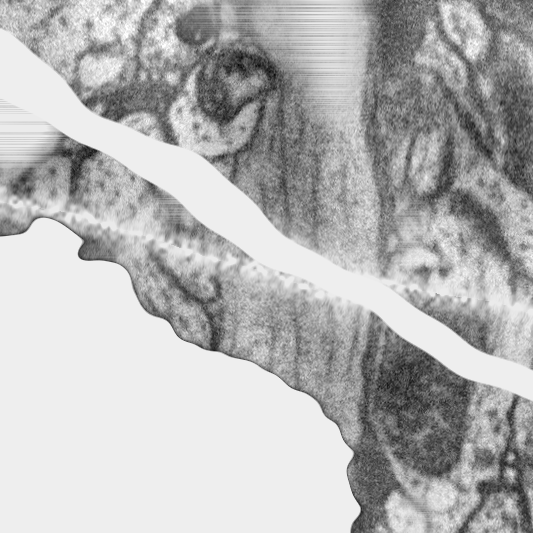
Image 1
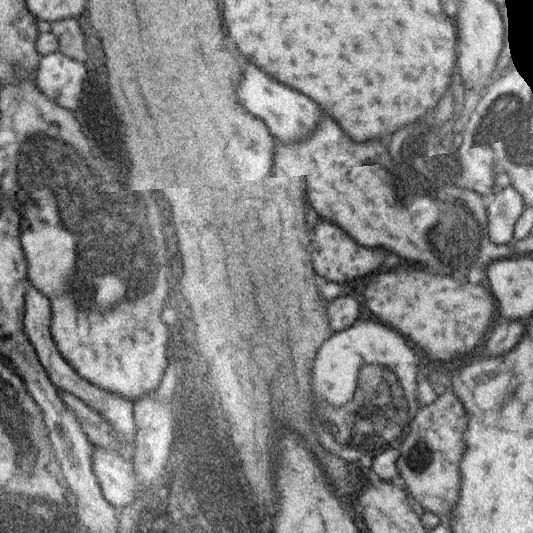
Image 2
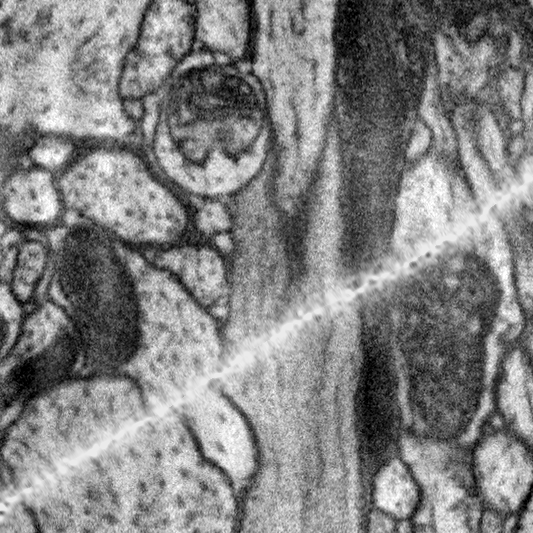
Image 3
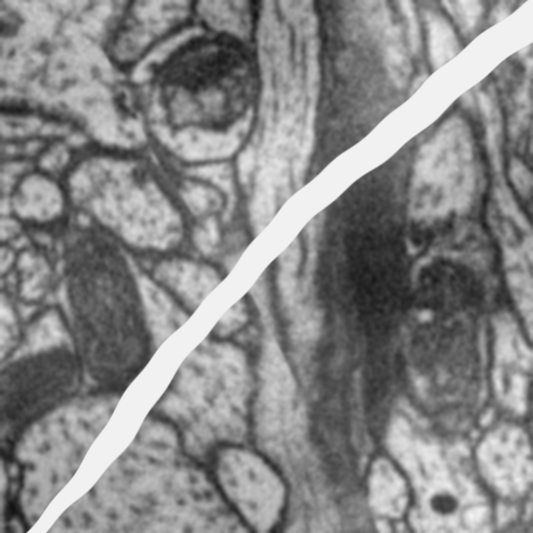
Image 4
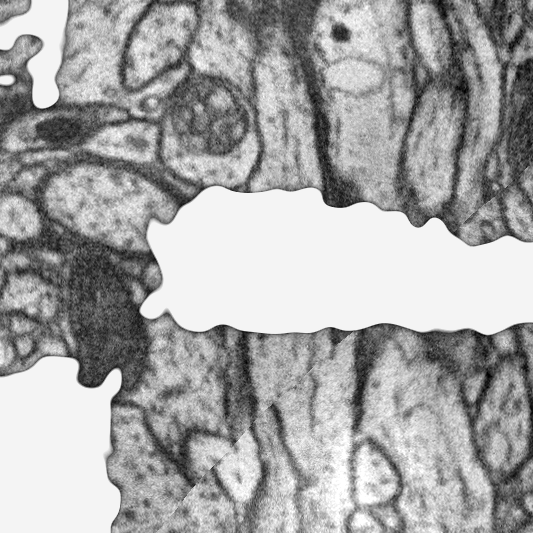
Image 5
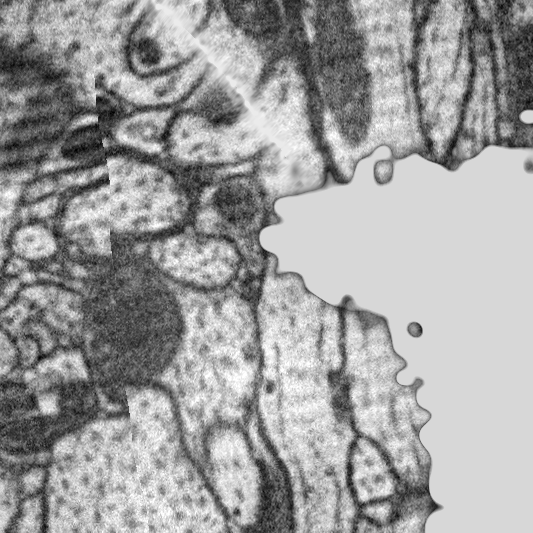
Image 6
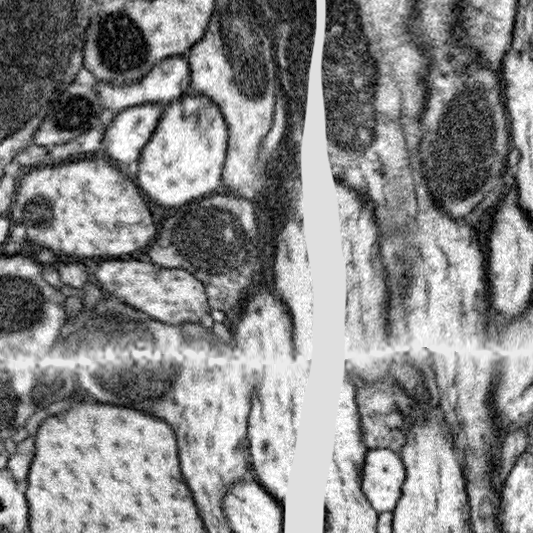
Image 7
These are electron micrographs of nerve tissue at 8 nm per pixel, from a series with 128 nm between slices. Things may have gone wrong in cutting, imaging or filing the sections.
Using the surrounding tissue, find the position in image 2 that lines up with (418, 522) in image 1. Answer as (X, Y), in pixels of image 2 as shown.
(40, 78)

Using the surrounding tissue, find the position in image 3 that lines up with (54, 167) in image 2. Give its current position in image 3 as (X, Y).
(440, 409)

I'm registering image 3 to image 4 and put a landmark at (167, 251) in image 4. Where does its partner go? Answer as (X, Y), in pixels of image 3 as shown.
(165, 245)

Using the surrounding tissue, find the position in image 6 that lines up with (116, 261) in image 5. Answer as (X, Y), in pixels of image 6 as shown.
(130, 238)

